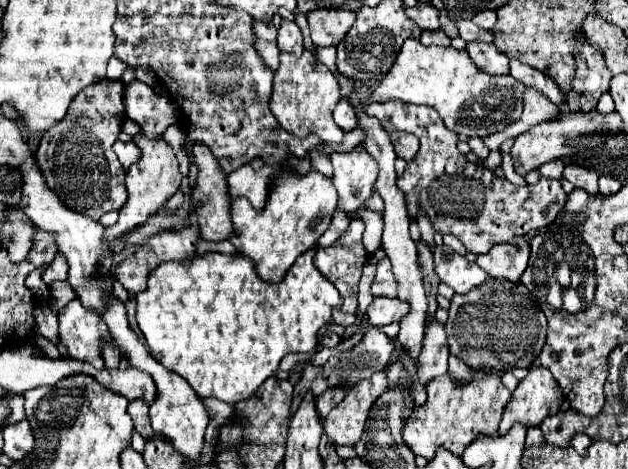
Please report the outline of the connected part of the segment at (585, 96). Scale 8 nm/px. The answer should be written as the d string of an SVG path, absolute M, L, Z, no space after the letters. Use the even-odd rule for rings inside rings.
M581 39L581 43L577 43L577 75L573 79L573 87L569 91L569 99L567 99L567 107L571 111L593 111L599 97L609 91L609 81L611 81L611 73L605 65L605 61L601 59L601 55L597 55L597 51L593 51L593 45L589 45L587 39Z

